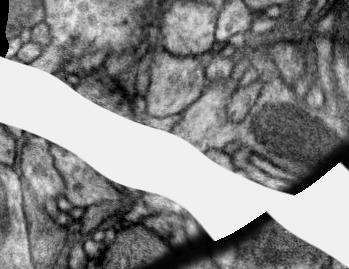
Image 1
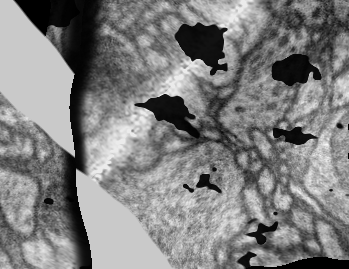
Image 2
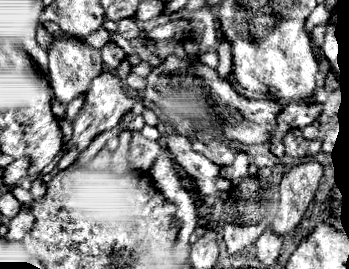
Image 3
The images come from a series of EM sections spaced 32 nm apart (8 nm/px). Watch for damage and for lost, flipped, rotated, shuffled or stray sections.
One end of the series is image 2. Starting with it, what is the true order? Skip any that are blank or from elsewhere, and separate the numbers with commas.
2, 3, 1

